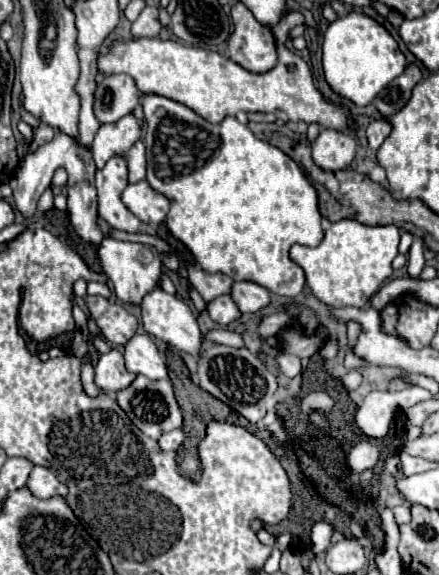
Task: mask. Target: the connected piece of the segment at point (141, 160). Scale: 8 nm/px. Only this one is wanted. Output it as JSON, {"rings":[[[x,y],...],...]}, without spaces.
{"rings":[[[138,140],[138,144],[134,144],[134,148],[130,148],[130,152],[126,152],[126,160],[128,160],[130,182],[142,180],[146,176],[146,154],[144,154],[142,140]]]}

